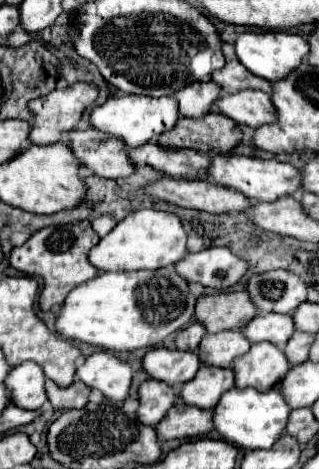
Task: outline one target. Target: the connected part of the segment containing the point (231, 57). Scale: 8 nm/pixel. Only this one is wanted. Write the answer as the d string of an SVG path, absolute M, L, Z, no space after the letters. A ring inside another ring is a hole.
M223 43L223 55L225 55L225 67L213 73L212 81L219 83L225 93L235 93L243 89L259 89L271 93L271 83L267 79L251 75L251 71L247 71L243 63L239 63L231 43Z

